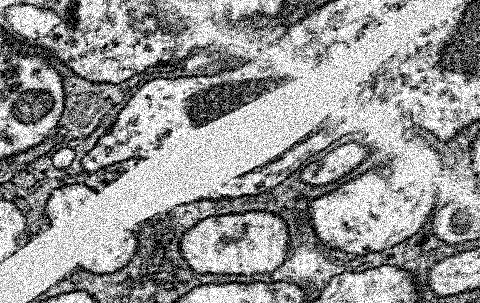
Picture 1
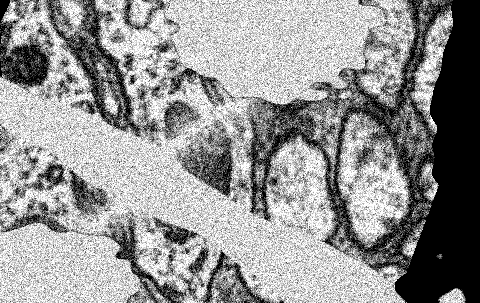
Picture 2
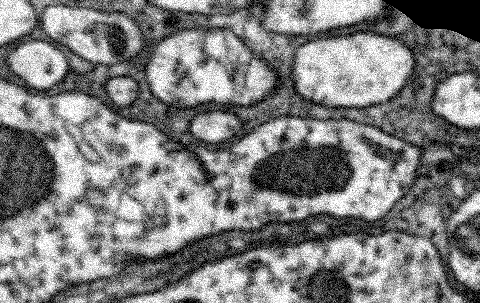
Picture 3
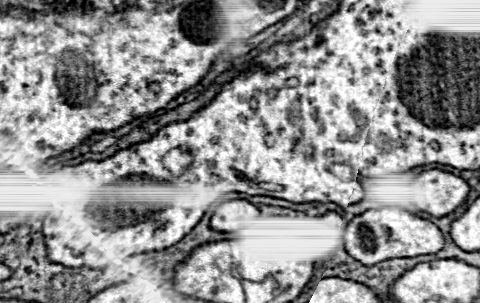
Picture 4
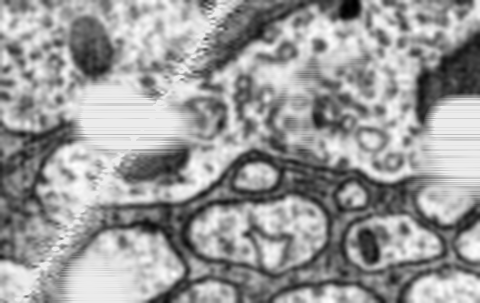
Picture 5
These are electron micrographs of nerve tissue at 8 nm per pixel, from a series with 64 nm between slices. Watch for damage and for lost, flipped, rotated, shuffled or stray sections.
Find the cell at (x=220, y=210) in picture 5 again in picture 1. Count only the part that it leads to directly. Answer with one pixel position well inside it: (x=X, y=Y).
(x=370, y=215)

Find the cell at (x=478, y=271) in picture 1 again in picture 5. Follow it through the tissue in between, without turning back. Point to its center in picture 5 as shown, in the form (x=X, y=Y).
(x=440, y=295)

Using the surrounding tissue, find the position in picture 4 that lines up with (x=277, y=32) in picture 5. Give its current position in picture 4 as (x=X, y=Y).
(x=248, y=71)

